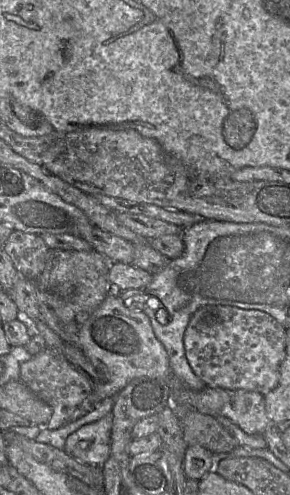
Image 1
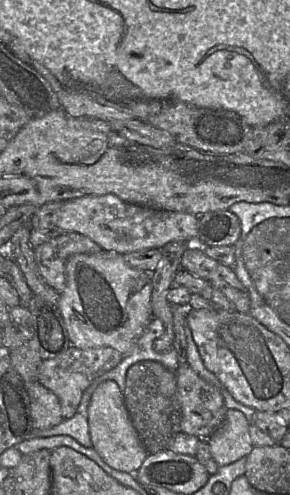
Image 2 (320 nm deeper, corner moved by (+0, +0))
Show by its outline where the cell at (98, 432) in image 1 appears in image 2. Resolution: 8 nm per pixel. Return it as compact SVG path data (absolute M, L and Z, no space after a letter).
M107 380L95 390L89 405L89 431L92 448L110 467L128 473L135 473L148 452L141 443L124 403L123 391L113 380Z

